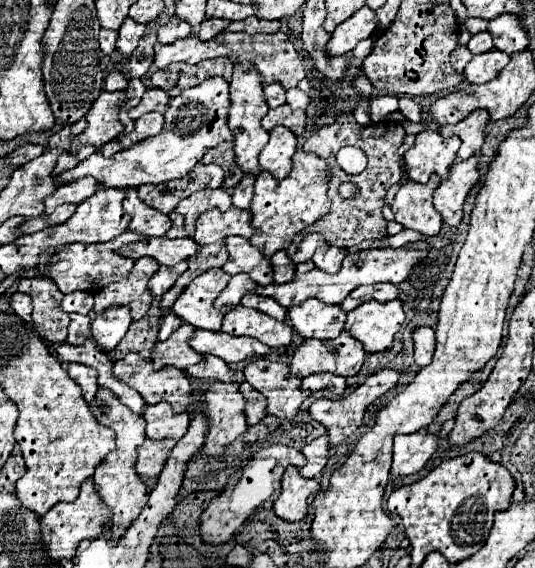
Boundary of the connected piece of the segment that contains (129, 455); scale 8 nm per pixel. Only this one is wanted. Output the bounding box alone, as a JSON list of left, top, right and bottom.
[91,389,147,539]

